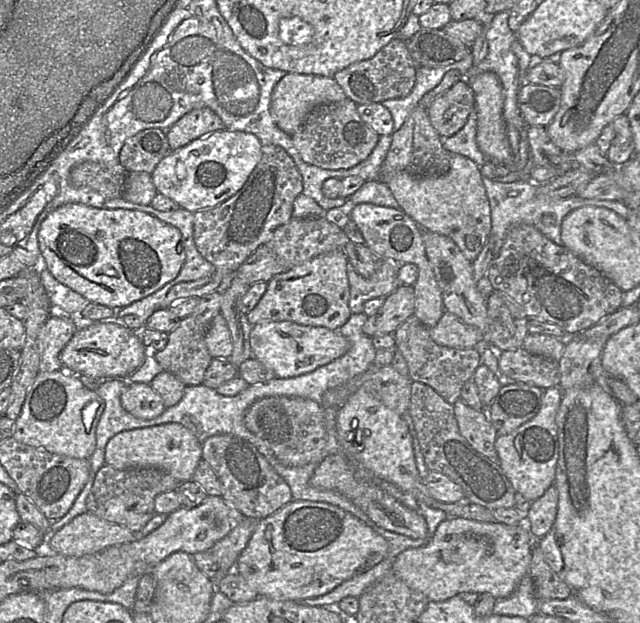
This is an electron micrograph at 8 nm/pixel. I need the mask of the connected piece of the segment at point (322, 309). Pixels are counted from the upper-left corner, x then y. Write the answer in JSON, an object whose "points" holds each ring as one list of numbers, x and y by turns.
{"points":[[336,250,312,258,274,275,256,306,246,315,255,325,259,322,291,321,305,326,337,330,352,314,348,305,349,262,344,250]]}

